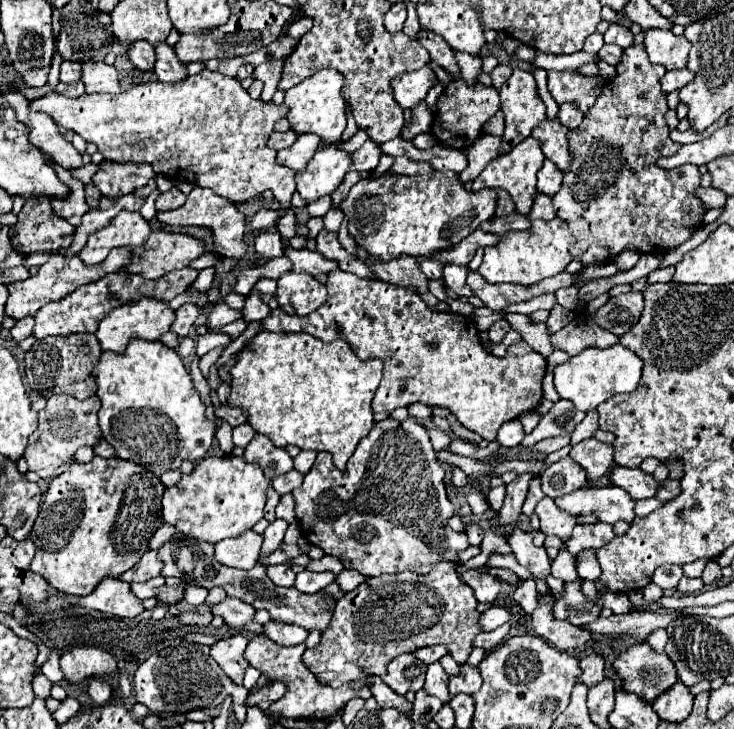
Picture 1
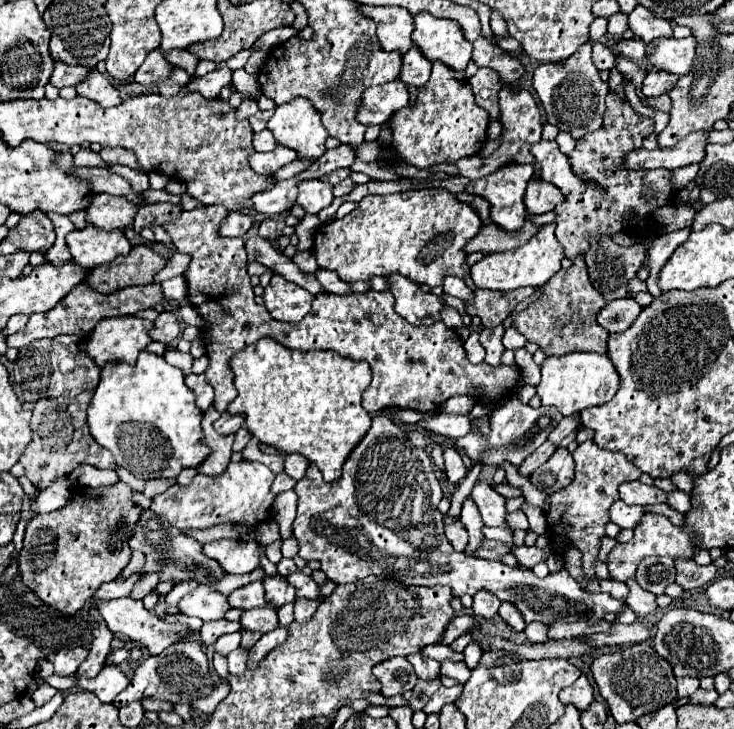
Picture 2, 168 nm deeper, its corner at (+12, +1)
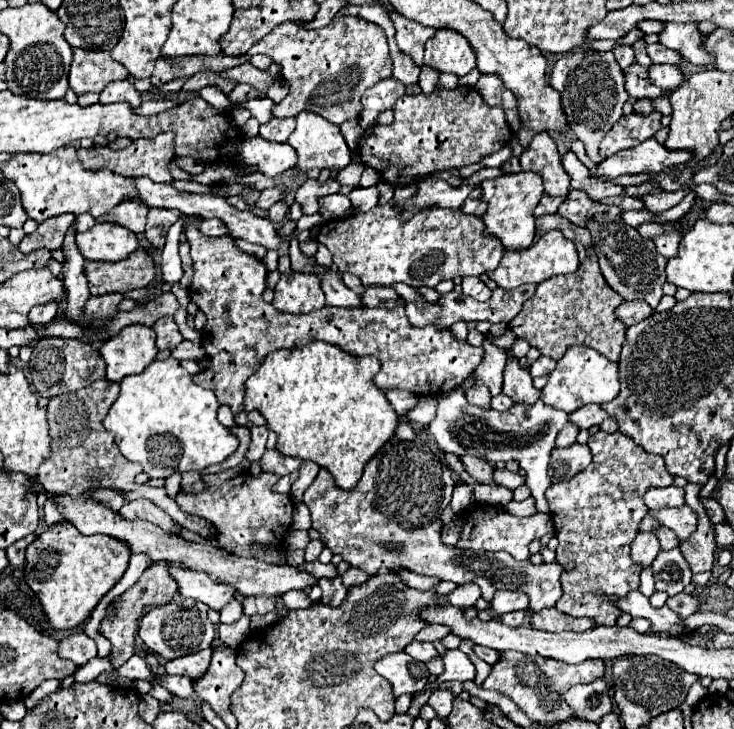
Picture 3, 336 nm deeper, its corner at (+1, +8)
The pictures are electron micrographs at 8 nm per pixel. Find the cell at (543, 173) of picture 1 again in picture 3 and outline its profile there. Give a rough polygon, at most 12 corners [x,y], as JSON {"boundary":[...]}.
{"boundary":[[543,194],[535,216],[557,212],[563,204],[561,196]]}

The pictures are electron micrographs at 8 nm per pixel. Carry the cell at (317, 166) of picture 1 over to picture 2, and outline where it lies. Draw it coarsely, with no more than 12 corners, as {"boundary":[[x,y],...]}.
{"boundary":[[318,181],[298,185],[298,205],[318,215],[334,201],[332,185]]}

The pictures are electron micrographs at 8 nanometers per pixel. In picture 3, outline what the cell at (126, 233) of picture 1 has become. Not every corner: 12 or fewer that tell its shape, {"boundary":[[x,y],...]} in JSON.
{"boundary":[[101,222],[79,232],[87,260],[117,262],[135,252],[131,230]]}

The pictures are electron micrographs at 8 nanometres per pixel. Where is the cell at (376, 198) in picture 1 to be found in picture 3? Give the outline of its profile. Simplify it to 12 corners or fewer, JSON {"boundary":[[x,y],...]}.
{"boundary":[[417,184],[325,222],[317,240],[363,286],[435,288],[491,272],[483,220],[429,206]]}

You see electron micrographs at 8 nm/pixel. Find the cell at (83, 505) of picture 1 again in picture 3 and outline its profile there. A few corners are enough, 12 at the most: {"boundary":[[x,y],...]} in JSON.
{"boundary":[[67,520],[27,548],[25,582],[53,628],[85,622],[131,548]]}

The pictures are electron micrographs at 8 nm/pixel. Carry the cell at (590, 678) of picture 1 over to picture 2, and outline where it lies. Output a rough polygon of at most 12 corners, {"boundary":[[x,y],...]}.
{"boundary":[[586,675],[560,691],[564,705],[586,711],[594,701]]}

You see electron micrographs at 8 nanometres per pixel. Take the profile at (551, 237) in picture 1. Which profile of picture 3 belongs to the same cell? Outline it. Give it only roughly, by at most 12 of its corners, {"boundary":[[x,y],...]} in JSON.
{"boundary":[[549,230],[505,250],[489,272],[501,288],[539,284],[579,268],[577,248]]}

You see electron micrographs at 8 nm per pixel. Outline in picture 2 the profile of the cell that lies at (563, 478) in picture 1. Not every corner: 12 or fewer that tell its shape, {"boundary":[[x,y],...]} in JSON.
{"boundary":[[568,449],[532,473],[530,483],[556,493],[574,479],[574,459]]}

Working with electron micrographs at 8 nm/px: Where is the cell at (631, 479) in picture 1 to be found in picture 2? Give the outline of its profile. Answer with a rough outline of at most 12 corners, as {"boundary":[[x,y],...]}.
{"boundary":[[622,483],[620,499],[628,505],[666,503],[654,485]]}

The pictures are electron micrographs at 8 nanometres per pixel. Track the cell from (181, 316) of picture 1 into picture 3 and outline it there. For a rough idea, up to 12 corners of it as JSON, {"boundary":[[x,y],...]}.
{"boundary":[[173,316],[157,320],[157,334],[159,350],[183,342]]}

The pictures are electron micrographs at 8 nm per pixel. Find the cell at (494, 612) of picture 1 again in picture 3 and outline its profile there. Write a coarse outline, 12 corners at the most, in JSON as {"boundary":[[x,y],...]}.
{"boundary":[[428,624],[415,640],[431,642],[439,655],[446,652],[443,636],[450,633],[449,627]]}

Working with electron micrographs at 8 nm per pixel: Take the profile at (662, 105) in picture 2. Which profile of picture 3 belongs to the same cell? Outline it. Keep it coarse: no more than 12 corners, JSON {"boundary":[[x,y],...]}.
{"boundary":[[645,66],[625,68],[625,90],[633,98],[665,96],[649,82]]}

